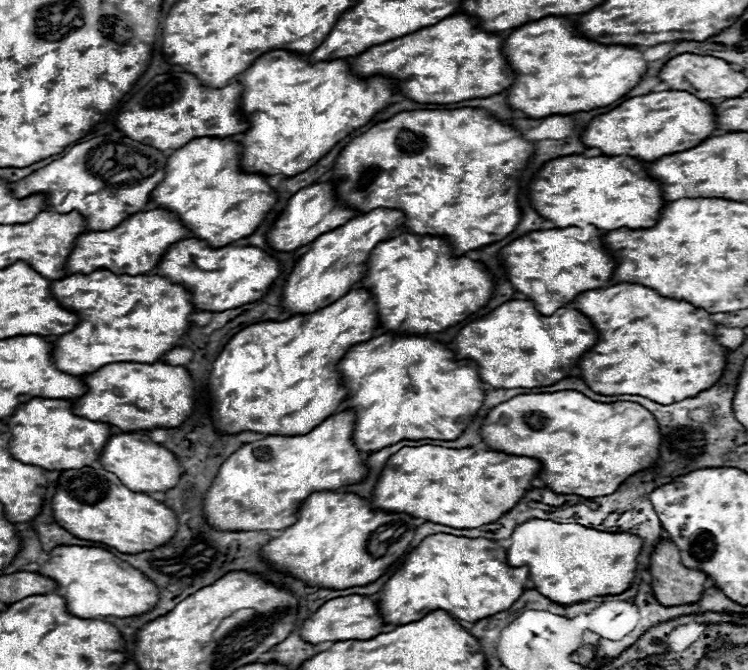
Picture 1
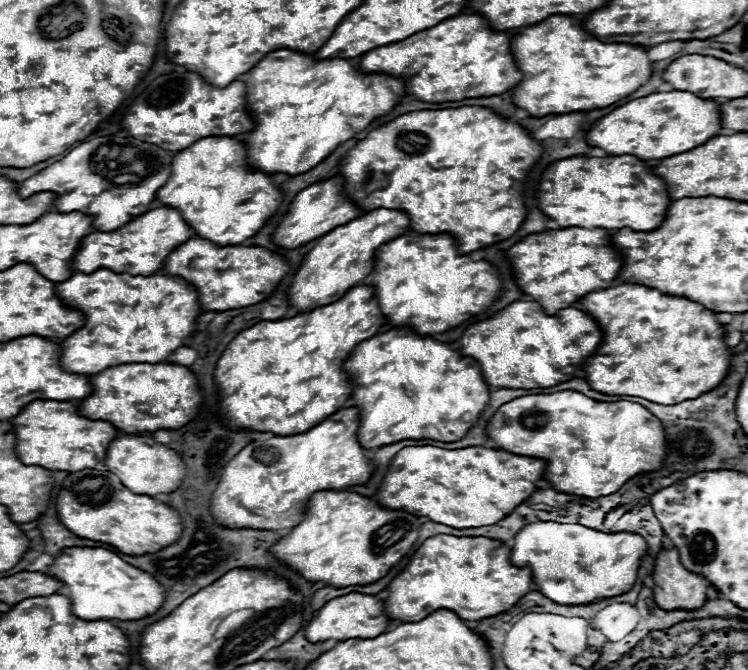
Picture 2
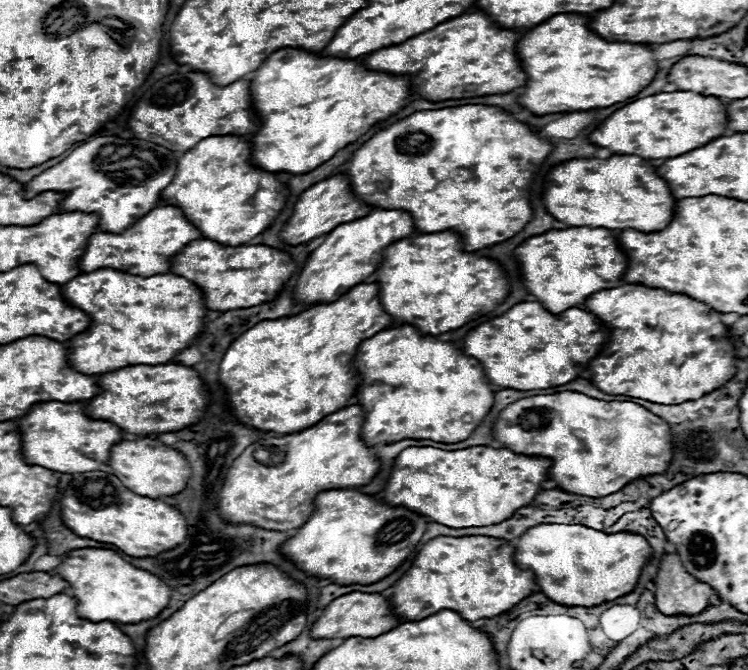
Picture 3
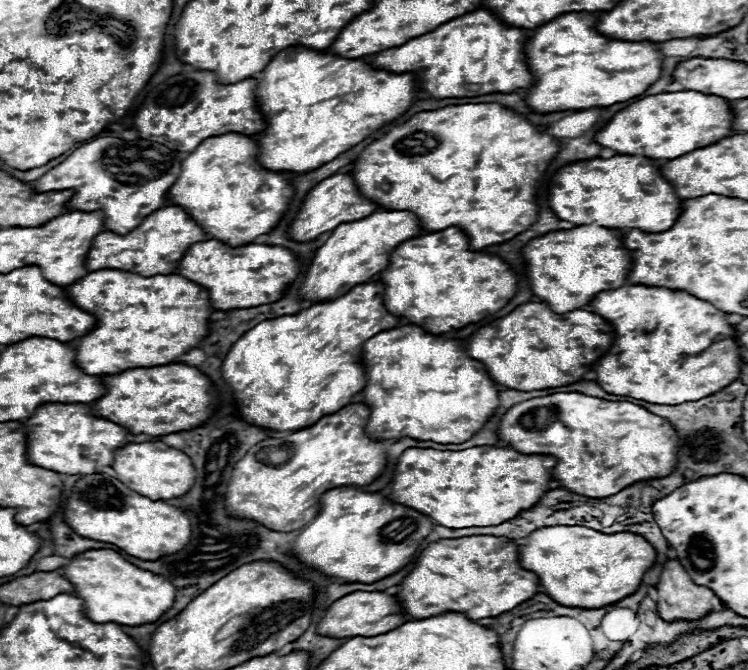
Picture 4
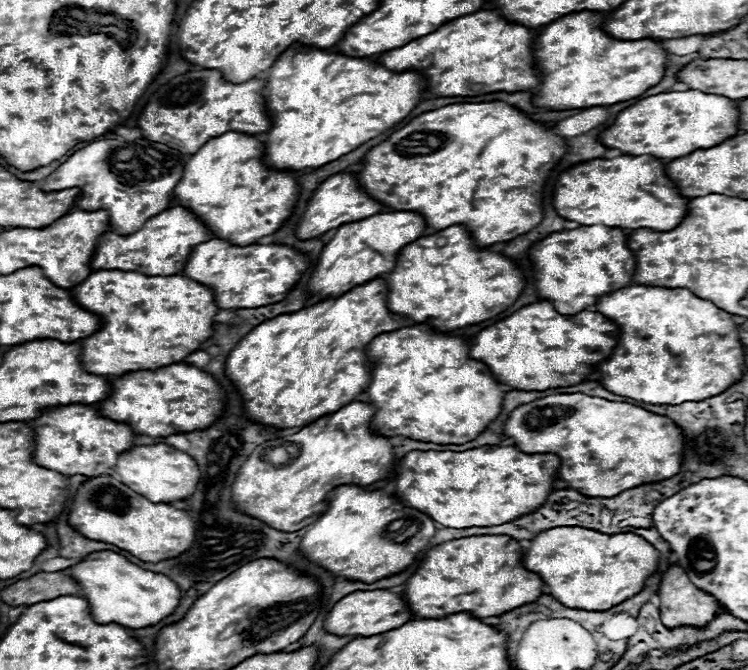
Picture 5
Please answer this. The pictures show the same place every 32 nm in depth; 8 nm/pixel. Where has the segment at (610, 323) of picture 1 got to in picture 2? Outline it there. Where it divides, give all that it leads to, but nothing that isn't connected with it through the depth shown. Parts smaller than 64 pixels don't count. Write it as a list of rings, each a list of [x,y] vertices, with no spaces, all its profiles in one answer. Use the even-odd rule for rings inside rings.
[[[622,284],[586,294],[576,308],[590,314],[604,330],[600,348],[584,364],[586,380],[602,394],[638,396],[656,404],[678,404],[712,390],[730,372],[732,350],[724,342],[724,326],[716,320],[716,312],[684,296],[668,296],[642,284]]]

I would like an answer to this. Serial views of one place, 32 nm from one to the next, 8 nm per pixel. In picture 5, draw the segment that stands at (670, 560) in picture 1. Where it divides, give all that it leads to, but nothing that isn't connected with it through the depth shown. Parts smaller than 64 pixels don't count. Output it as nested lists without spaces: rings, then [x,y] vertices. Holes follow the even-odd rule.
[[[670,566],[664,574],[658,596],[660,618],[666,628],[692,626],[700,630],[706,628],[720,610],[718,600],[698,590],[688,574],[678,566]]]

